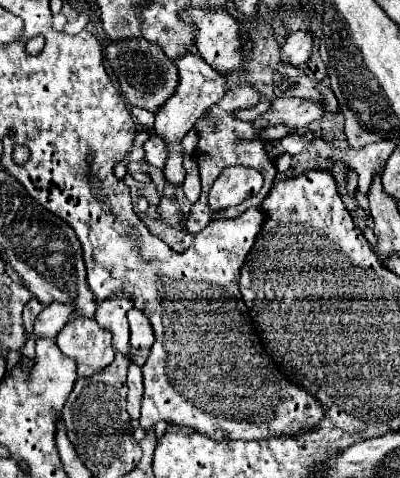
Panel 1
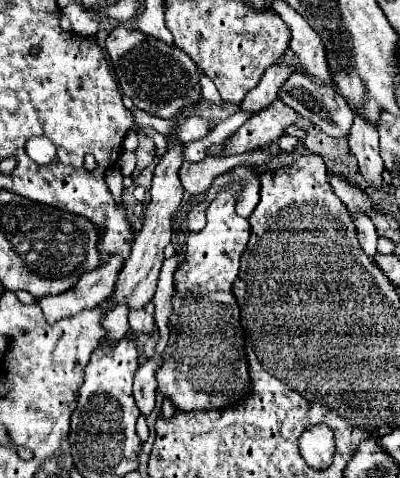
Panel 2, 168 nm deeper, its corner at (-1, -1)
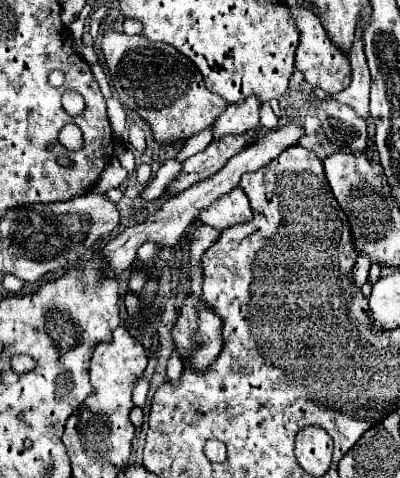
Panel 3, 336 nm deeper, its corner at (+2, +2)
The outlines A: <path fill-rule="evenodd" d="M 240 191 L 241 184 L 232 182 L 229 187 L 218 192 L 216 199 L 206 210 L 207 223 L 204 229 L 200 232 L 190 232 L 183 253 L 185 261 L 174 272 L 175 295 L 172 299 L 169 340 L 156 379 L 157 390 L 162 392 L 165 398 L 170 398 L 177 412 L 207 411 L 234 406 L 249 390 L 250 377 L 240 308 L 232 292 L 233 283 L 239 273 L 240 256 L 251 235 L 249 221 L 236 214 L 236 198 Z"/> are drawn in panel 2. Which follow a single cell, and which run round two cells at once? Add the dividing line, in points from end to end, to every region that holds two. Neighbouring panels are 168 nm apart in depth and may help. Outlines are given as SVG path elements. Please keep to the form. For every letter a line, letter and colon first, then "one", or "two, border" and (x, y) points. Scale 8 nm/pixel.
A: one

